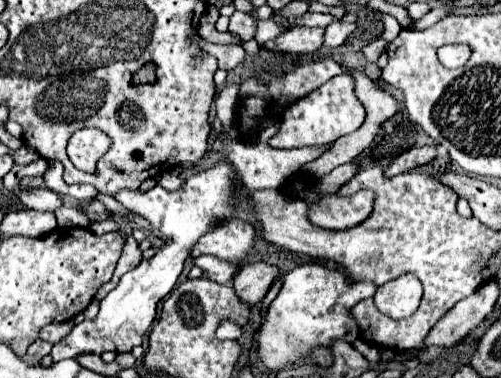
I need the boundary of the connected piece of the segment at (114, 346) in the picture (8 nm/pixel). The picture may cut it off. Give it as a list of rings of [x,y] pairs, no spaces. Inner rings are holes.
[[[220,160],[216,166],[194,174],[186,180],[186,186],[176,192],[168,192],[162,186],[154,186],[148,192],[140,190],[122,190],[114,198],[122,202],[130,212],[140,214],[148,224],[158,230],[162,238],[162,246],[148,260],[142,260],[134,270],[126,272],[120,284],[100,302],[100,312],[96,320],[82,320],[76,324],[70,334],[56,342],[52,348],[52,360],[76,358],[82,352],[102,354],[106,350],[112,352],[130,352],[134,346],[140,346],[146,330],[156,318],[156,304],[174,288],[184,260],[190,256],[192,246],[196,246],[198,238],[202,238],[208,230],[214,230],[220,222],[234,218],[238,202],[250,202],[250,196],[244,196],[244,186],[240,186],[240,176],[236,168],[228,160]]]

